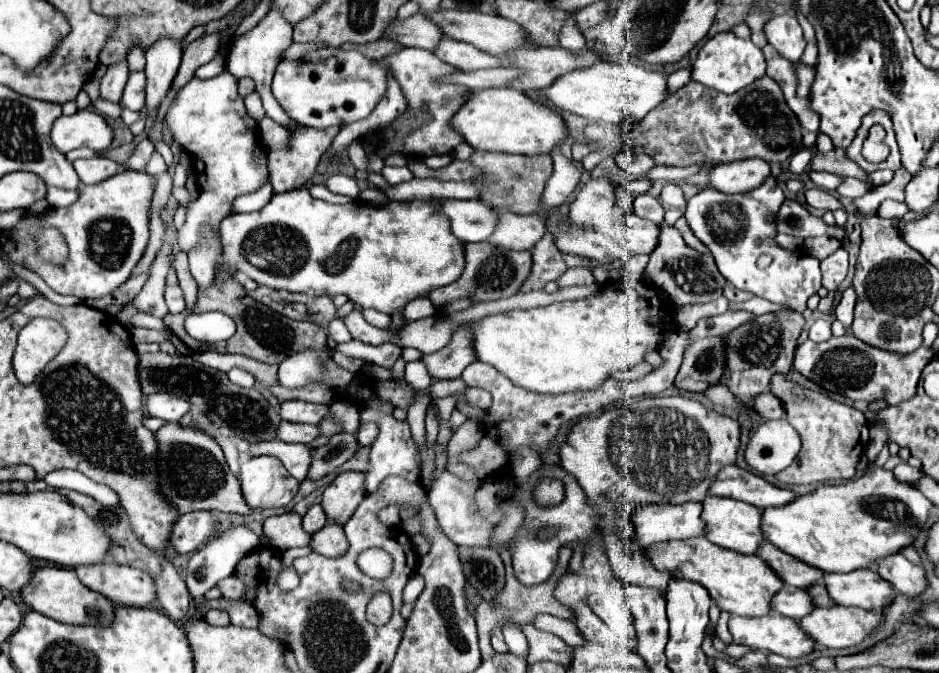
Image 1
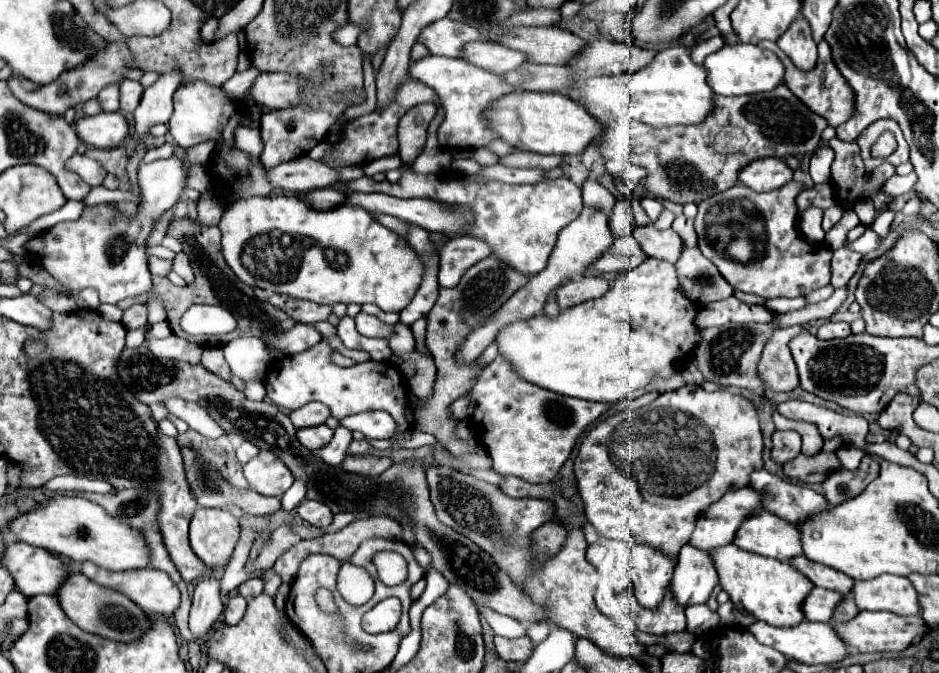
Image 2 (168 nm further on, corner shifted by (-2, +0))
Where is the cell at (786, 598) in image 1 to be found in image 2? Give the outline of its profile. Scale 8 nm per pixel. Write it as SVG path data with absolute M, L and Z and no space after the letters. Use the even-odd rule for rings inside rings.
M815 587L815 591L809 593L803 611L805 617L809 621L829 621L835 613L837 603L843 599L843 595L835 593L835 591L827 591L827 589L819 589Z

